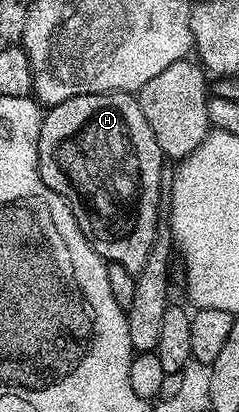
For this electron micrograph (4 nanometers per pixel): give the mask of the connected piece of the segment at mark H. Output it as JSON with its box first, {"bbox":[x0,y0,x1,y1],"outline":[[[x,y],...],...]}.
{"bbox":[37,91,163,275],"outline":[[[105,91],[101,95],[76,95],[62,103],[52,104],[44,112],[41,121],[41,136],[37,142],[37,172],[41,175],[43,185],[47,185],[59,197],[63,197],[69,202],[69,208],[75,213],[79,221],[79,229],[87,237],[90,245],[96,249],[106,263],[118,263],[123,265],[123,269],[130,271],[132,275],[137,275],[147,265],[151,257],[151,249],[155,245],[155,237],[159,220],[157,214],[163,211],[163,187],[161,191],[161,162],[163,156],[159,149],[159,141],[155,141],[155,133],[151,133],[151,125],[147,125],[147,117],[143,117],[143,109],[138,105],[136,98],[132,94],[123,91]]]}

